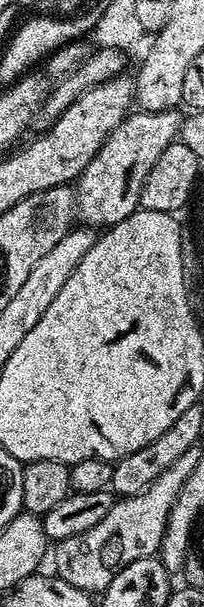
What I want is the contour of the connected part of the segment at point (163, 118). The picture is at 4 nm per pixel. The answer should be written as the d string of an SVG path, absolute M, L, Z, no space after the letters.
M140 111L128 114L113 133L97 149L93 161L80 173L75 191L77 215L91 229L106 229L125 221L140 210L141 189L149 177L149 169L157 165L157 157L165 153L169 144L176 142L181 115L173 111Z

